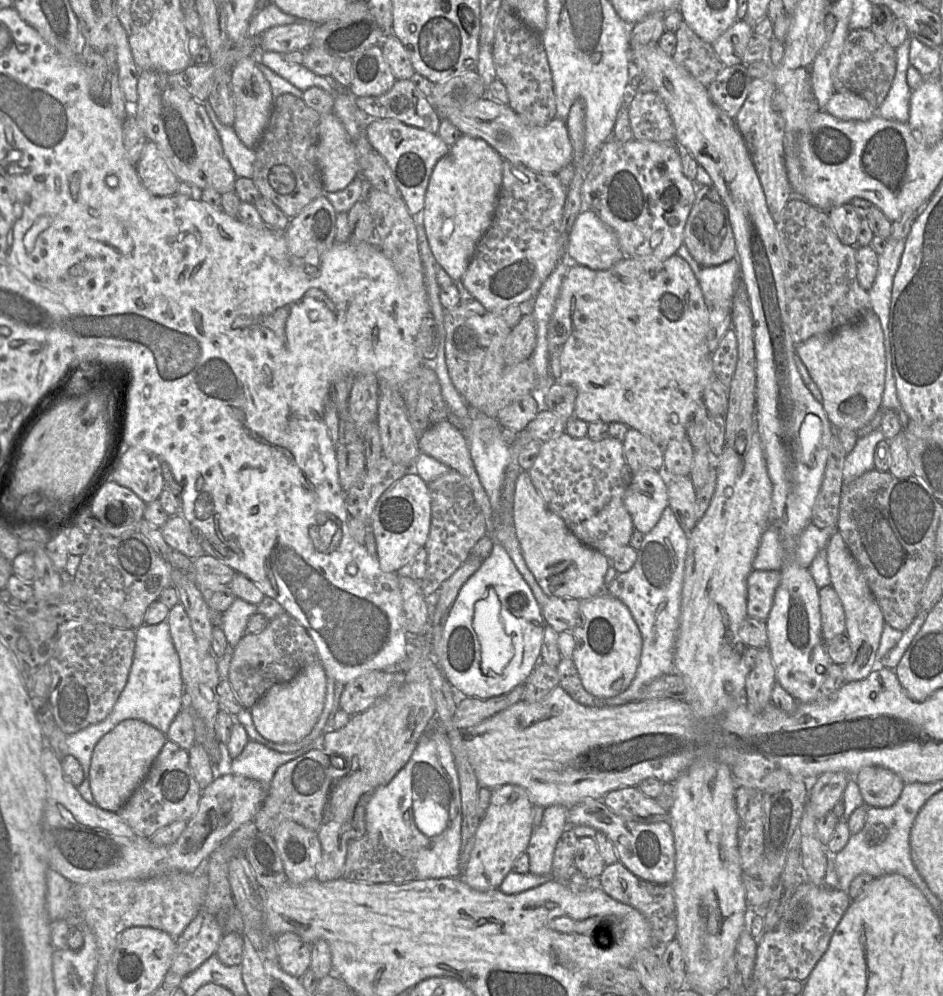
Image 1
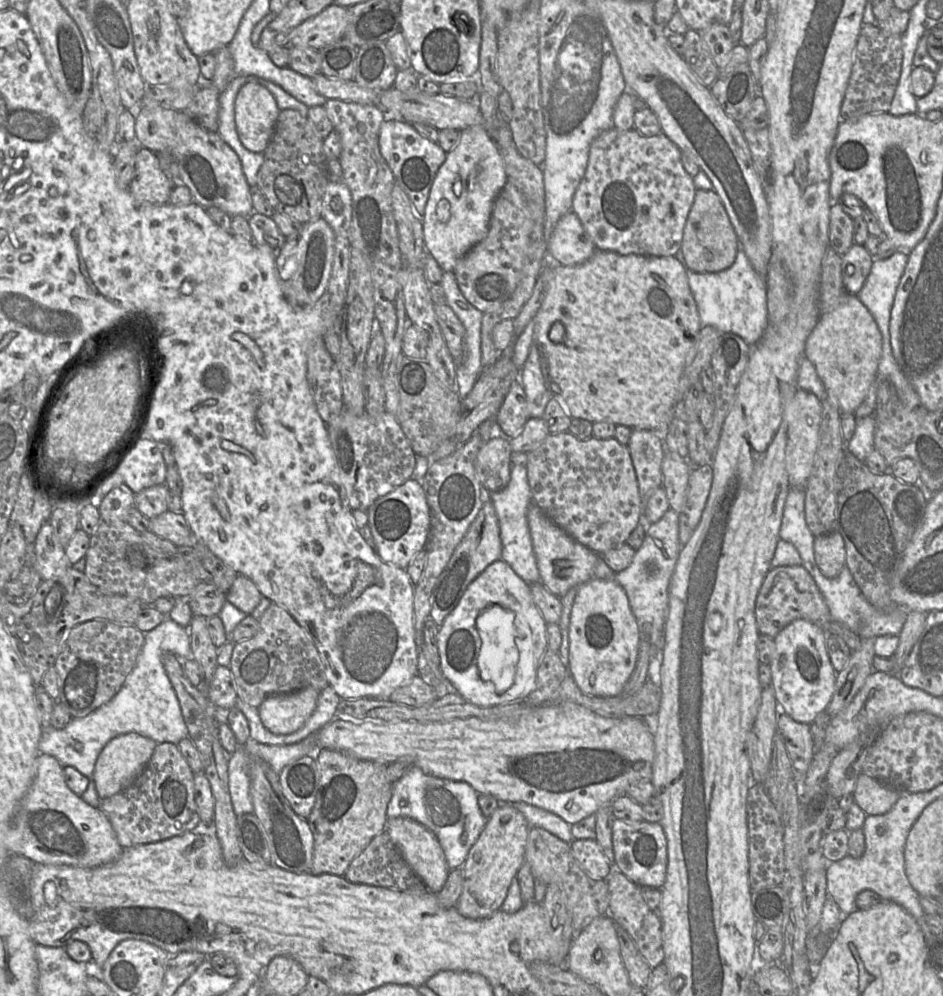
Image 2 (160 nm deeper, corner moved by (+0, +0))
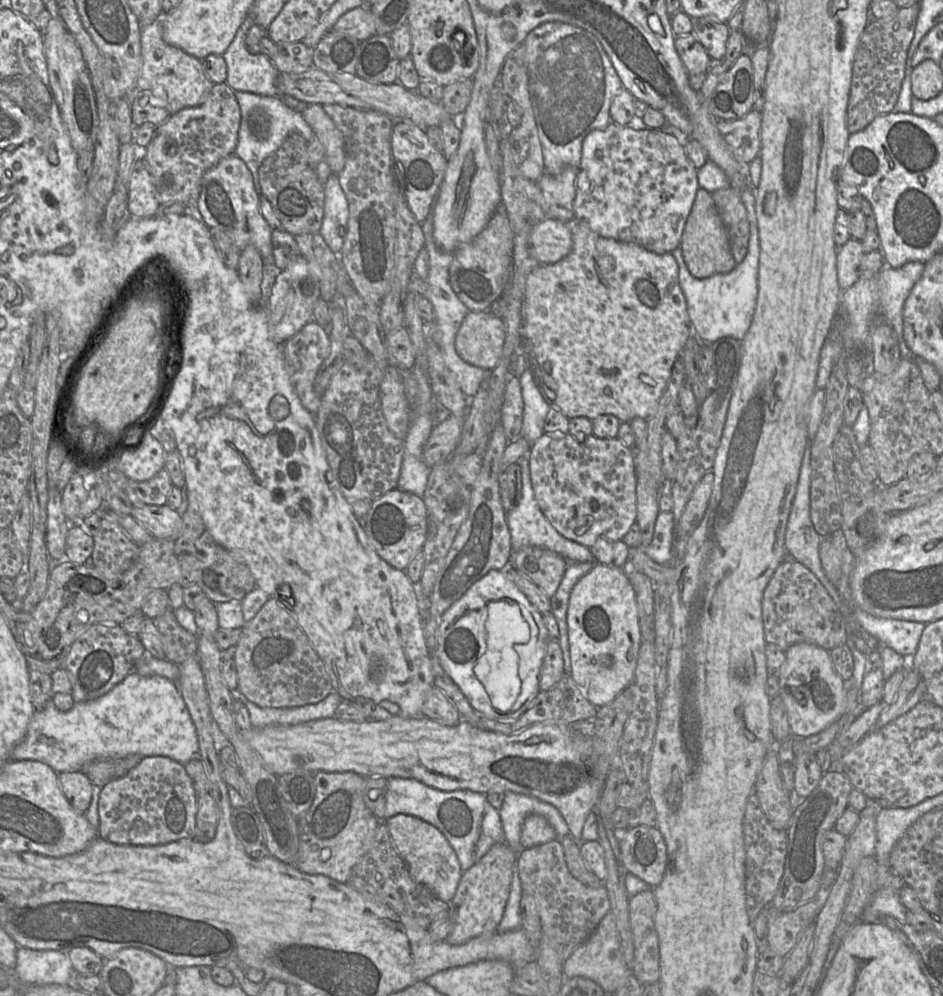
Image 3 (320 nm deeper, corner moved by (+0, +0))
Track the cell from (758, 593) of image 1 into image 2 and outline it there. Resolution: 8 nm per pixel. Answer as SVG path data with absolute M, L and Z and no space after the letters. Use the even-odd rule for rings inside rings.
M802 566L771 568L759 589L755 603L755 619L758 631L774 639L788 624L797 619L807 620L826 633L832 621L830 610L814 579Z

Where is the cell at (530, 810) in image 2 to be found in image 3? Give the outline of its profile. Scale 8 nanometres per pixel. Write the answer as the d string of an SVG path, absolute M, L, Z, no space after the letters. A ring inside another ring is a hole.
M506 791L499 816L505 842L517 854L523 849L520 844L523 822L531 814L544 816L554 828L558 840L570 834L565 819L555 806L533 796Z

